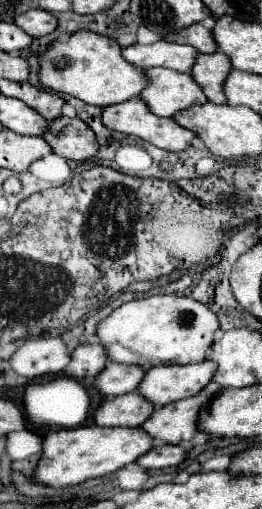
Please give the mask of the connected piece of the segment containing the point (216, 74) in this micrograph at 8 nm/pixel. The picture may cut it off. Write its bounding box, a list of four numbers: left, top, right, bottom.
[191,51,231,103]

